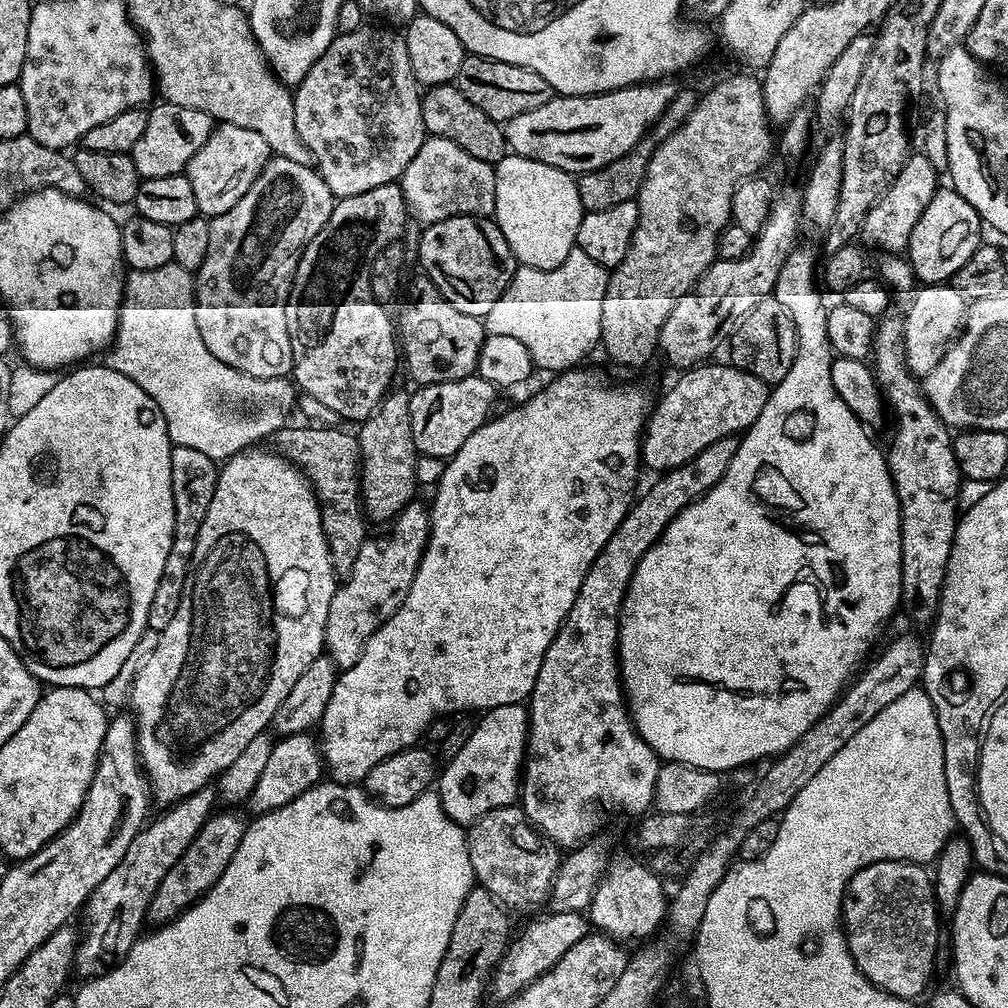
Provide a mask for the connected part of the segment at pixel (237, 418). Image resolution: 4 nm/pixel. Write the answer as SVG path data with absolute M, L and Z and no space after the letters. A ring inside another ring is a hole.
M175 262L158 270L127 273L122 284L116 335L102 359L107 367L118 370L118 374L126 374L135 384L142 386L150 398L154 398L158 410L164 415L168 438L173 445L198 450L198 454L206 454L212 462L223 462L260 442L263 436L271 437L279 432L289 423L288 411L298 397L291 379L254 378L237 368L226 366L226 362L214 358L214 354L206 350L206 342L202 342L202 334L198 334L193 277L189 269ZM239 404L244 404L244 416L235 412Z

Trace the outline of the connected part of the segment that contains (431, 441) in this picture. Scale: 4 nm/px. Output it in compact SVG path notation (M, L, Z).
M478 374L455 380L454 382L438 382L417 387L409 395L408 413L410 414L410 430L414 438L414 446L421 456L450 458L474 430L478 430L489 419L493 411L492 403L496 400L496 385L486 382Z

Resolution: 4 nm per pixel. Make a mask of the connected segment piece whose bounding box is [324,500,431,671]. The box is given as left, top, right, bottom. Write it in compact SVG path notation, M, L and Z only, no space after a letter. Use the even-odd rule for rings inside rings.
M413 500L388 527L386 532L365 539L351 574L345 577L331 599L324 633L325 651L341 671L356 663L365 641L400 608L428 544L431 515L425 505L423 507L418 500Z

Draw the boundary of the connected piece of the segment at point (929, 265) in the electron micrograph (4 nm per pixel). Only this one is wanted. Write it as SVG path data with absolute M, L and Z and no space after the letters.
M951 186L937 187L934 198L930 198L930 206L922 210L922 218L914 226L908 239L906 259L912 268L912 275L921 285L931 286L951 281L952 275L970 259L970 254L978 250L982 242L980 236L982 221L974 206L962 198Z

